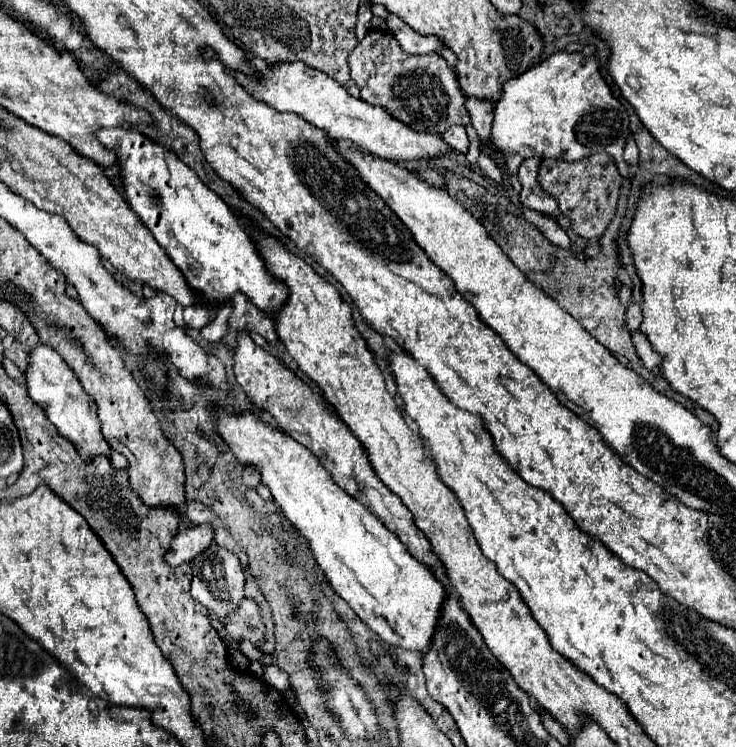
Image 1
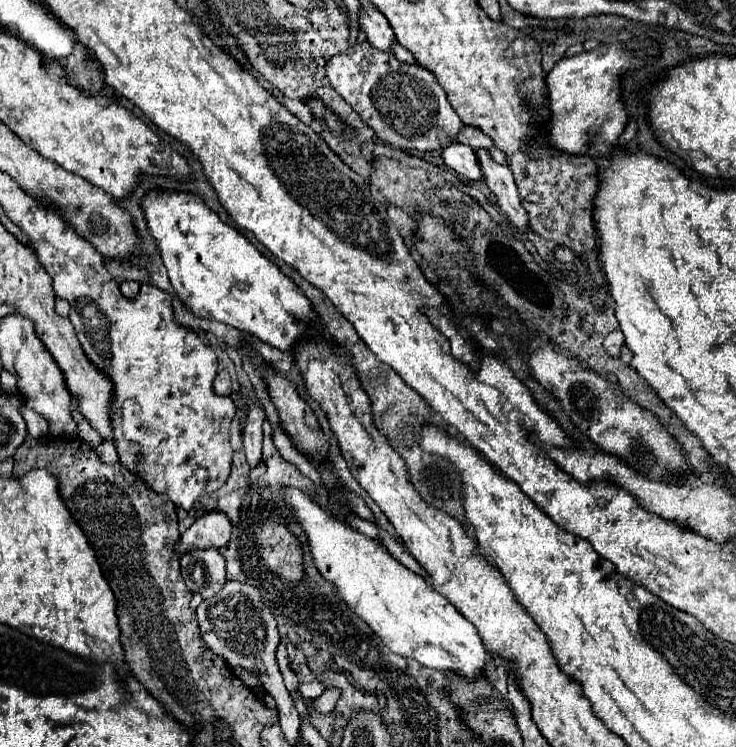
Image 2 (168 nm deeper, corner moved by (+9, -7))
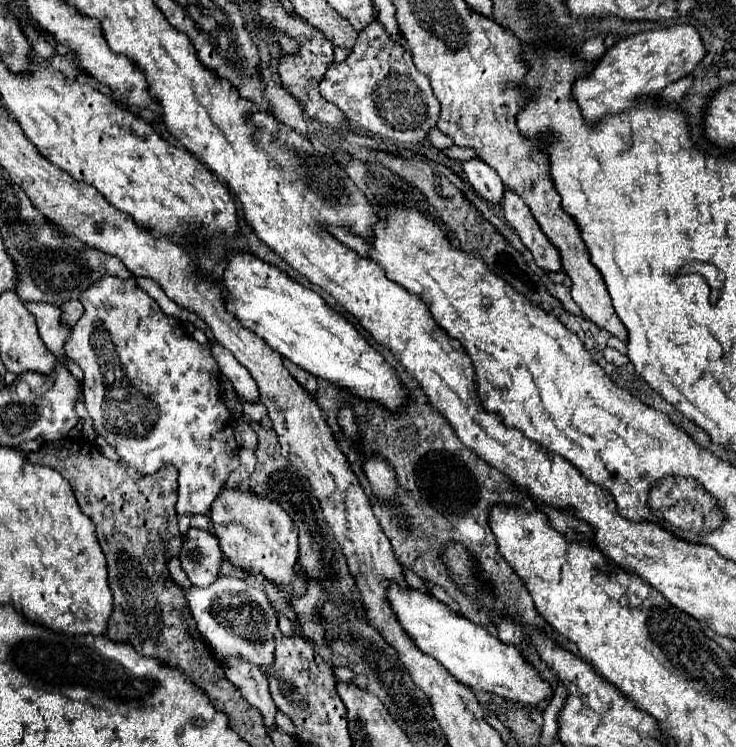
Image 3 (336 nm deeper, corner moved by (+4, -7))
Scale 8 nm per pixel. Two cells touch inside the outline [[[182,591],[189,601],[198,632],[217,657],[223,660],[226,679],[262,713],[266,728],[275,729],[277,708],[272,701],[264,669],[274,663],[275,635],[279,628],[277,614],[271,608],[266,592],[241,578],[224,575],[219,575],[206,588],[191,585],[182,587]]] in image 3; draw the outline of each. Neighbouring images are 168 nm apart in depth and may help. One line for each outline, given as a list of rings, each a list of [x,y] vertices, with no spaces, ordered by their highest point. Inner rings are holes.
[[[221,576],[206,588],[196,585],[182,587],[190,613],[200,635],[225,660],[230,657],[246,660],[249,664],[267,669],[274,663],[275,635],[278,631],[277,614],[264,590],[248,584],[241,578]]]
[[[230,657],[223,662],[226,679],[238,688],[243,698],[251,706],[262,713],[266,728],[268,730],[275,729],[277,708],[272,701],[264,668],[249,664],[246,660],[238,659],[238,657]]]

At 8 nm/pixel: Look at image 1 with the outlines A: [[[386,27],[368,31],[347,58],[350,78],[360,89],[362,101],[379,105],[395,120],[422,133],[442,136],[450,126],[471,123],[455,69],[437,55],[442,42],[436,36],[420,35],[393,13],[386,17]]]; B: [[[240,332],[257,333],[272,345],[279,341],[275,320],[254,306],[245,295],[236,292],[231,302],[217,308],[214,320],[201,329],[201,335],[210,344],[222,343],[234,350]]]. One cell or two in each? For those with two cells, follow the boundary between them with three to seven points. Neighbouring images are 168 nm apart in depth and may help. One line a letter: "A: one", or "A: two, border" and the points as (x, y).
A: two, border (387, 29), (399, 46), (408, 53), (436, 52)
B: two, border (231, 302), (230, 313), (226, 319), (226, 330), (221, 336), (221, 342)

